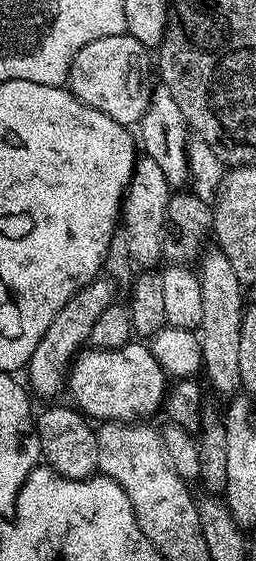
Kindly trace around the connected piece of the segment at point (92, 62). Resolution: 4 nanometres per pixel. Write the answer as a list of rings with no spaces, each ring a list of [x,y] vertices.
[[[127,32],[95,39],[75,55],[69,68],[67,88],[82,103],[103,111],[103,115],[115,119],[115,123],[136,126],[143,119],[155,88],[150,50]]]

